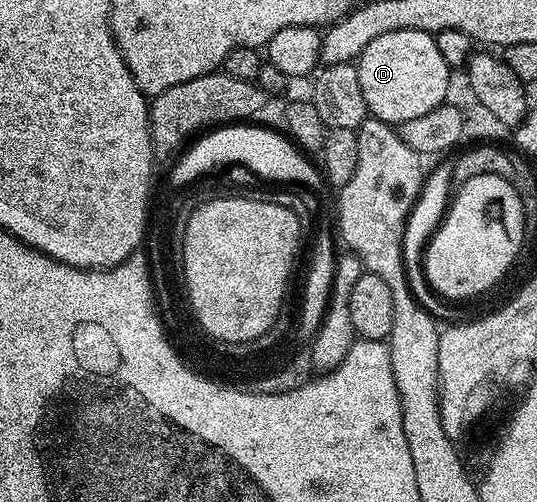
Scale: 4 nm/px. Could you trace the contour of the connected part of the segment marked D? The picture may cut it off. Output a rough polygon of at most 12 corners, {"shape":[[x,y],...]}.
{"shape":[[393,30],[357,57],[374,119],[443,104],[452,69],[434,35]]}

